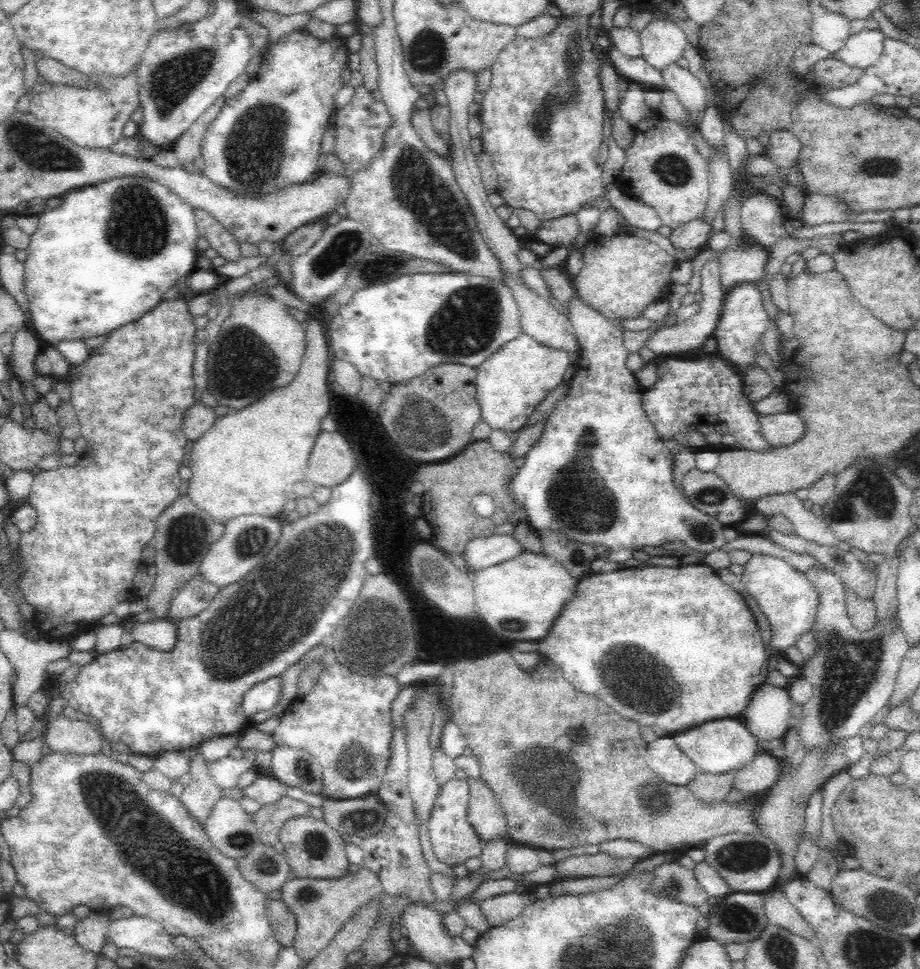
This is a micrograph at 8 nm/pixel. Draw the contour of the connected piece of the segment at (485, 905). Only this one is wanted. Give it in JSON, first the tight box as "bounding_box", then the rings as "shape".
{"bounding_box":[477,891,531,927],"shape":[[[513,891],[492,896],[477,903],[489,926],[497,927],[516,918],[531,902],[528,894]]]}

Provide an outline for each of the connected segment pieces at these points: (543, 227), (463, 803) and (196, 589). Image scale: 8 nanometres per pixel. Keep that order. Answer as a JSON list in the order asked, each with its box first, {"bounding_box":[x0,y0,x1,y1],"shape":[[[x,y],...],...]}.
[{"bounding_box":[529,215,580,246],"shape":[[[566,215],[560,218],[540,222],[538,230],[529,238],[534,241],[554,245],[569,246],[580,234],[580,225],[576,215]]]},{"bounding_box":[427,778,486,866],"shape":[[[456,778],[446,781],[439,790],[430,820],[427,824],[434,856],[448,866],[460,866],[468,858],[476,858],[482,854],[486,842],[476,835],[476,829],[468,821],[469,786],[466,780]]]},{"bounding_box":[167,574,219,620],"shape":[[[200,574],[188,580],[170,602],[167,618],[172,620],[184,620],[188,616],[196,616],[202,610],[208,608],[208,604],[218,594],[219,586],[206,582]]]}]

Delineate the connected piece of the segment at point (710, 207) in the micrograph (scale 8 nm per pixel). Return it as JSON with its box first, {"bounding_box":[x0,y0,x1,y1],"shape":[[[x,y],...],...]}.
{"bounding_box":[701,148,733,221],"shape":[[[710,148],[709,189],[710,198],[701,215],[704,221],[713,221],[718,209],[731,197],[733,191],[732,175],[729,167],[727,148]]]}

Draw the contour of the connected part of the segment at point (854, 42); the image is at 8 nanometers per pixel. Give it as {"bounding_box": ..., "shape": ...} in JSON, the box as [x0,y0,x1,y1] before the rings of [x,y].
{"bounding_box":[831,28,884,71],"shape":[[[864,28],[858,34],[851,35],[844,47],[831,54],[832,58],[842,60],[852,68],[862,71],[878,63],[884,48],[884,34],[881,30]]]}

